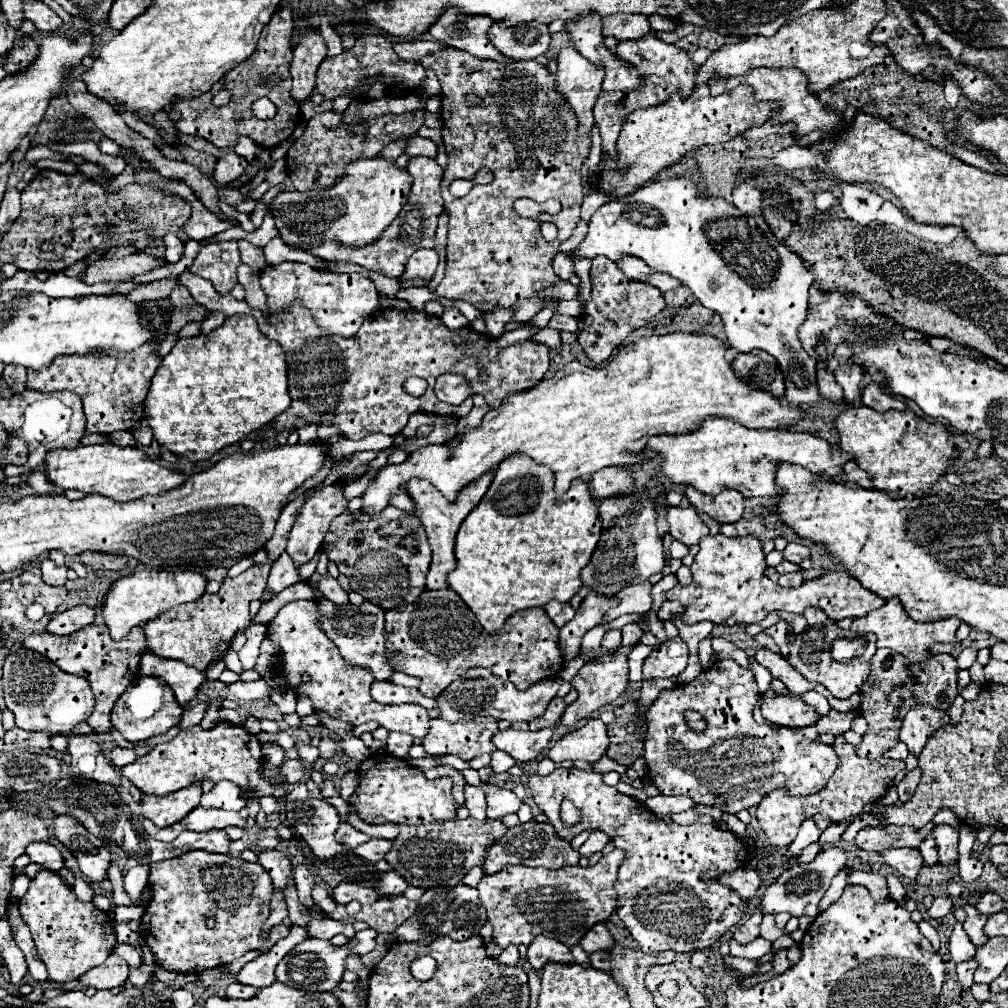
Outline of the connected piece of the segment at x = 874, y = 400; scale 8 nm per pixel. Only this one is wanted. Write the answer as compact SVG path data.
M871 382L871 384L863 390L861 402L863 402L865 406L877 410L877 412L887 412L887 410L891 410L891 408L893 408L893 410L905 410L905 408L907 408L903 400L899 400L897 396L885 392L885 390L883 390L881 386L877 386L875 382Z

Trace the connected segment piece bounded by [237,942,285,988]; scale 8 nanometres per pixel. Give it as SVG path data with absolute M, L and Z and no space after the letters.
M277 942L269 952L259 954L255 960L247 962L243 970L237 974L237 982L241 984L251 984L255 988L271 986L275 980L275 966L285 956L283 952L283 942Z

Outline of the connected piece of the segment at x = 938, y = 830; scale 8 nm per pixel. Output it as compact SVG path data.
M937 824L931 830L935 842L937 842L937 852L939 852L939 862L941 864L951 864L957 860L957 840L959 832L953 826L947 824Z

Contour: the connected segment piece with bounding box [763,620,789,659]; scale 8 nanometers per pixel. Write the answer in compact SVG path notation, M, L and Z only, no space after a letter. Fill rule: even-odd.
M780 620L775 625L765 629L763 632L770 635L774 639L774 641L780 648L780 653L784 658L788 659L789 647L786 642L788 634L788 624L784 620Z

